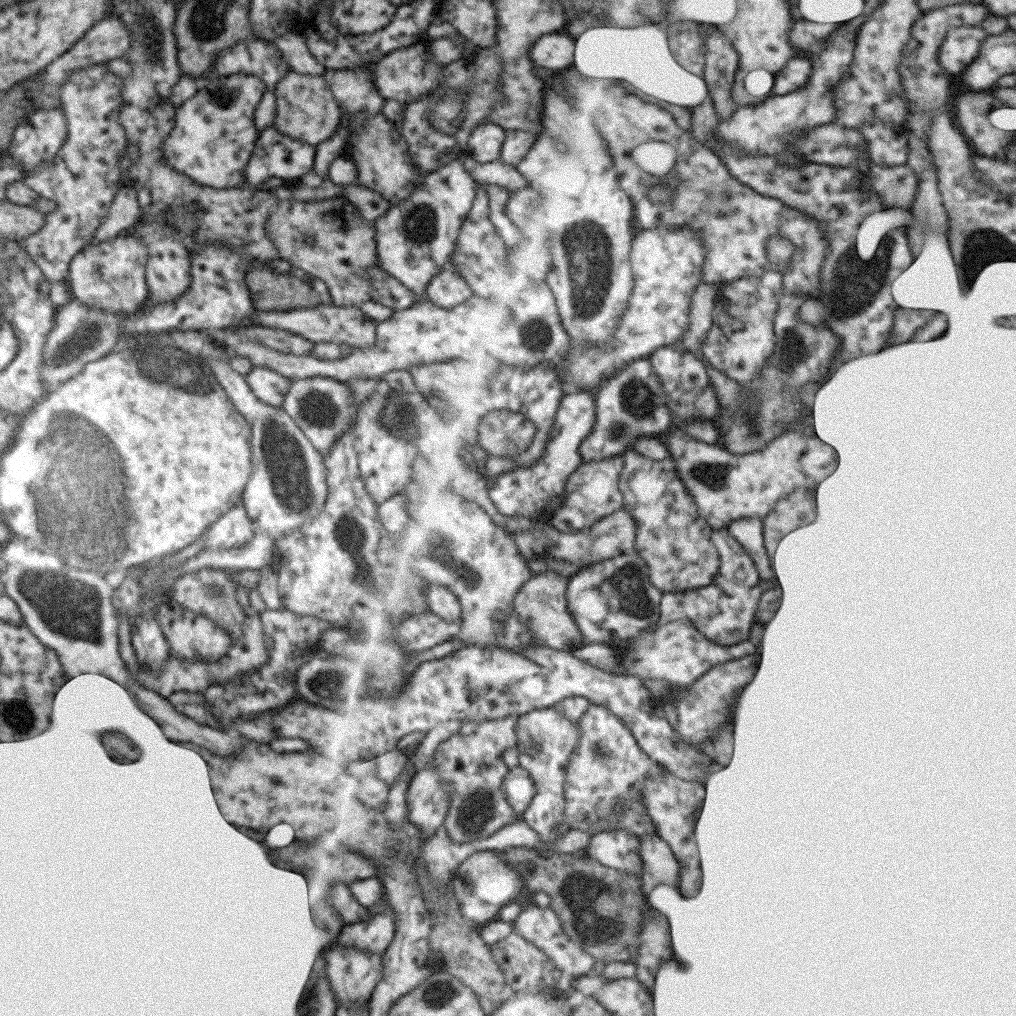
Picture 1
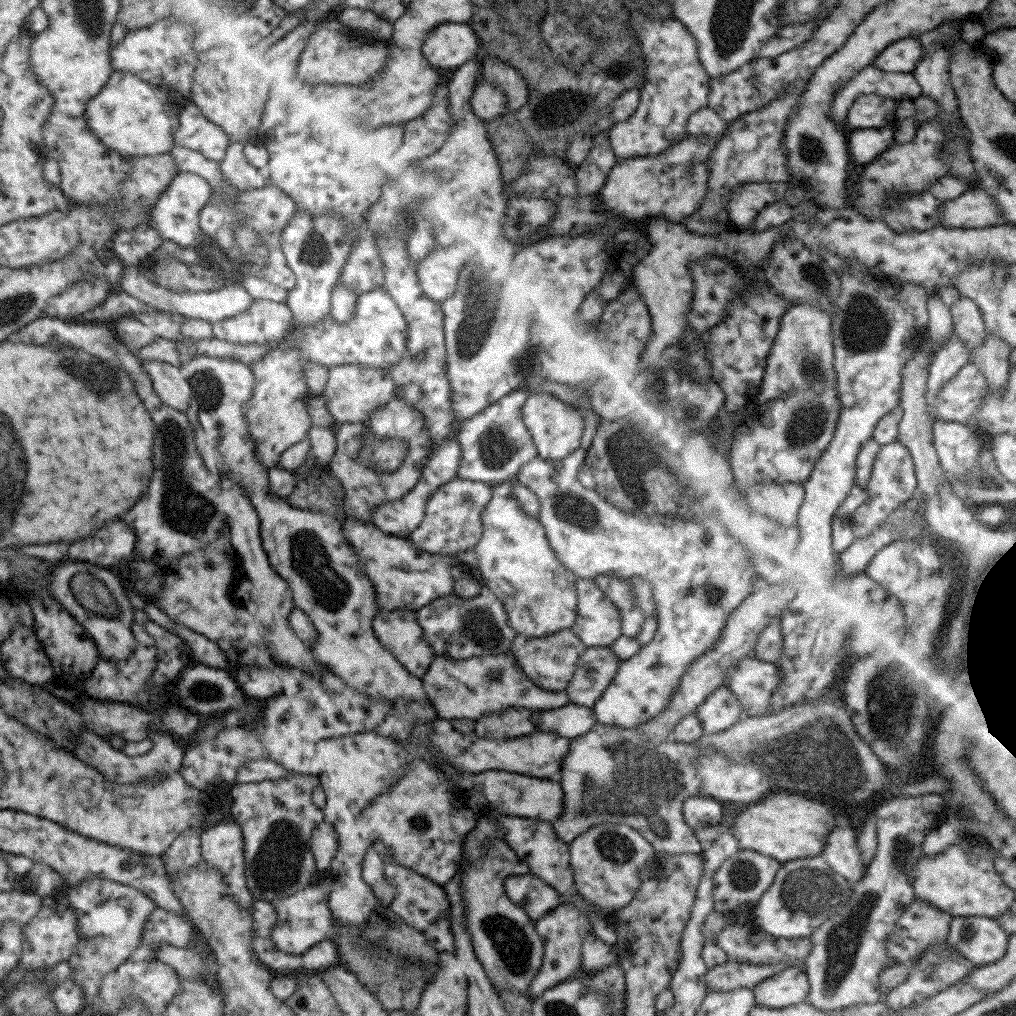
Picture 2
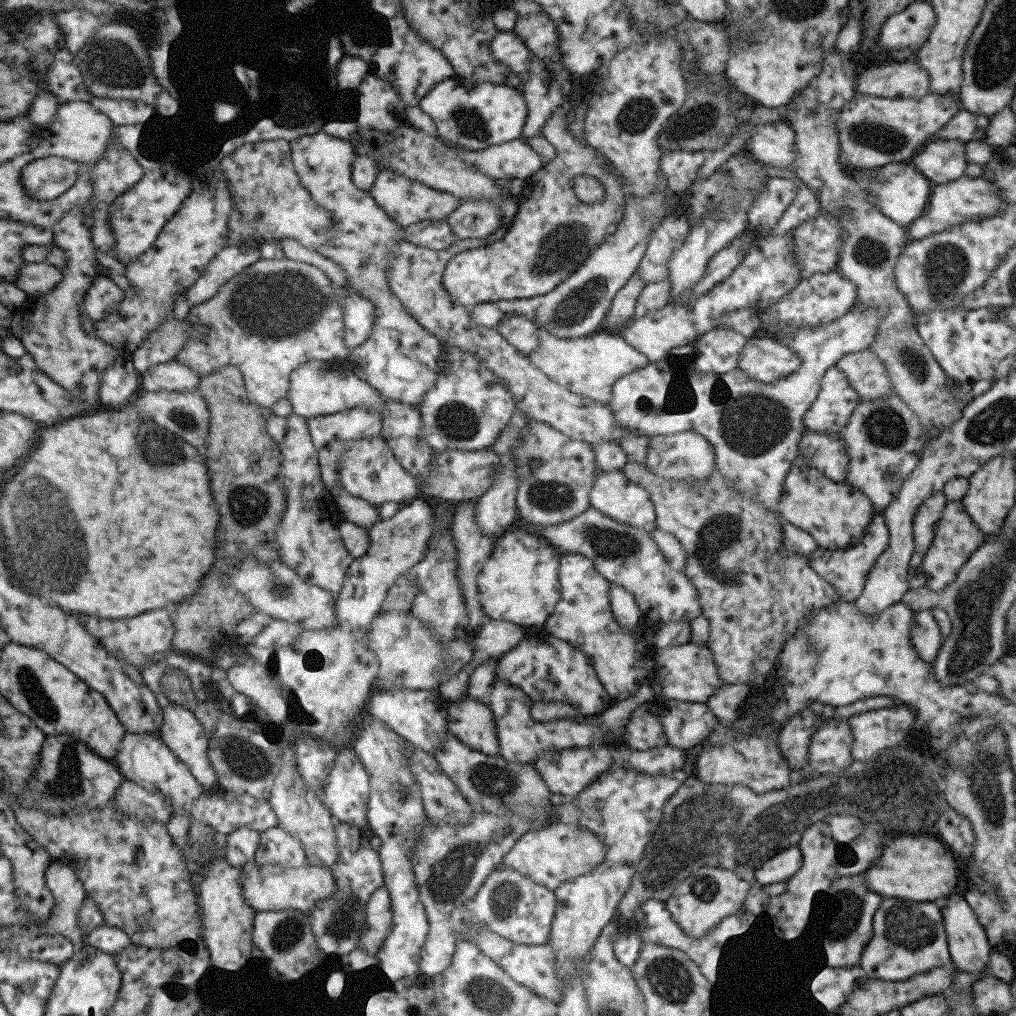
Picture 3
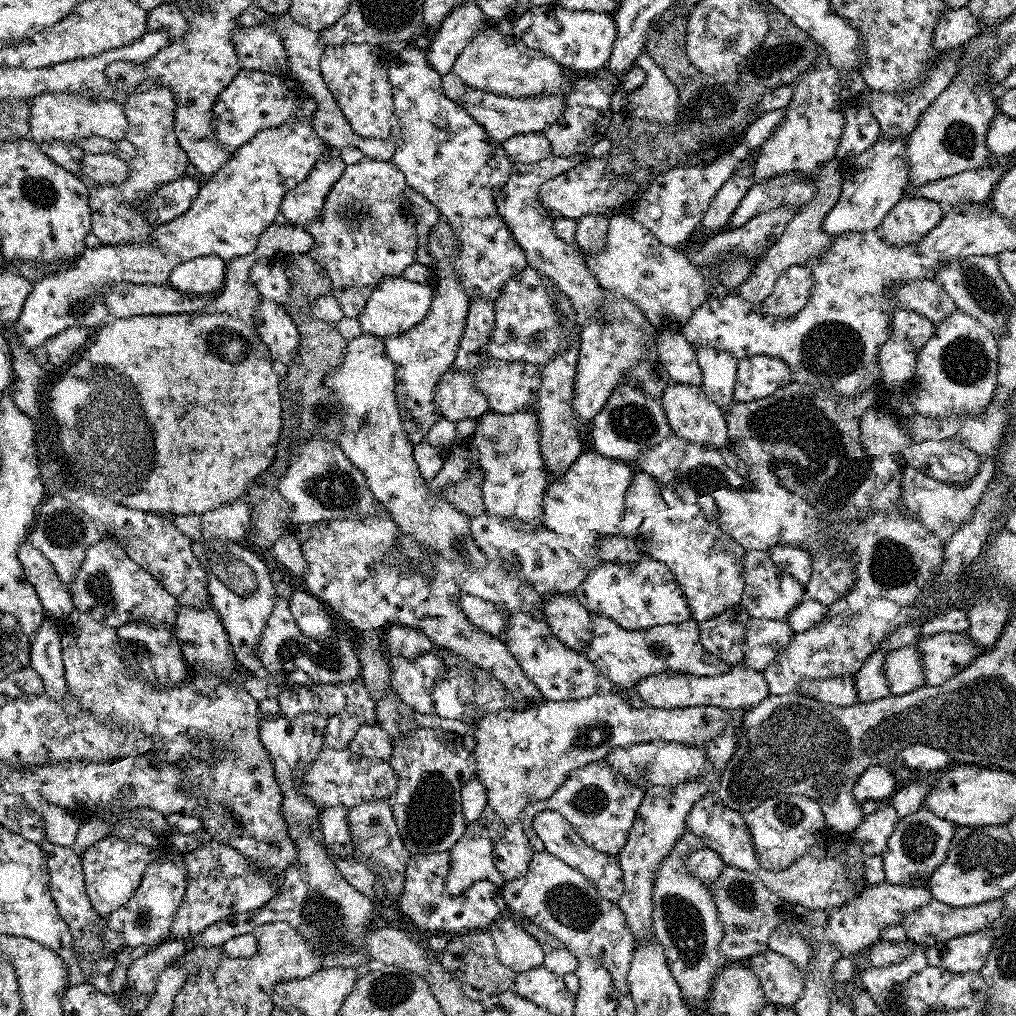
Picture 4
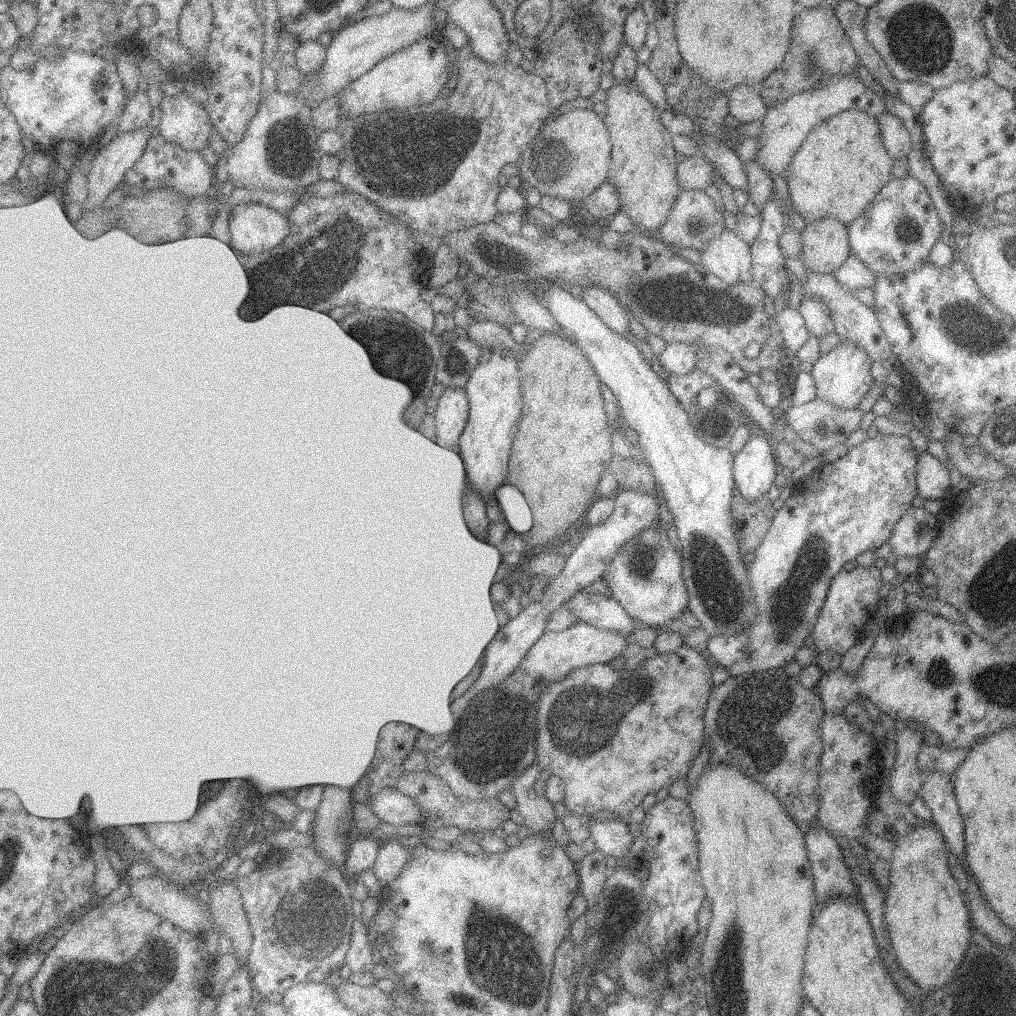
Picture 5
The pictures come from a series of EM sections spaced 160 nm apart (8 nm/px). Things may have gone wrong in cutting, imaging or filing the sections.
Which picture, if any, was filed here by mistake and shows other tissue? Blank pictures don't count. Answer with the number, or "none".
5

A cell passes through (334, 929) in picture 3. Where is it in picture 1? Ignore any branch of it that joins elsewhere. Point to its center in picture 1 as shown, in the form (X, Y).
(472, 765)

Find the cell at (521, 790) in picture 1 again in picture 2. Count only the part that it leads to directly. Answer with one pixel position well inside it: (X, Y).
(325, 841)

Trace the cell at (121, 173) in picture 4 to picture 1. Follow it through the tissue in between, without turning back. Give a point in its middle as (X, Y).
(10, 220)

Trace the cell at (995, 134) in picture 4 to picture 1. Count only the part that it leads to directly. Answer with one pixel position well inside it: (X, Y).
(1002, 54)

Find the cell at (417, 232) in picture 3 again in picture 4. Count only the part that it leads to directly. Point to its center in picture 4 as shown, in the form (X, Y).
(531, 148)

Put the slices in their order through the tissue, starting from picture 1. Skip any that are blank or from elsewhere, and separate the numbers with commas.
1, 2, 4, 3

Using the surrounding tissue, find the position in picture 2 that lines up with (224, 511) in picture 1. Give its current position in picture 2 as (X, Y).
(118, 505)

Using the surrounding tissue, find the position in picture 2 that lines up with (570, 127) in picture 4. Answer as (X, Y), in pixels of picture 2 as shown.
(413, 128)

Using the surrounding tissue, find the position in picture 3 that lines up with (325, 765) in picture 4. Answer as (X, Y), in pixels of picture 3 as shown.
(249, 868)

